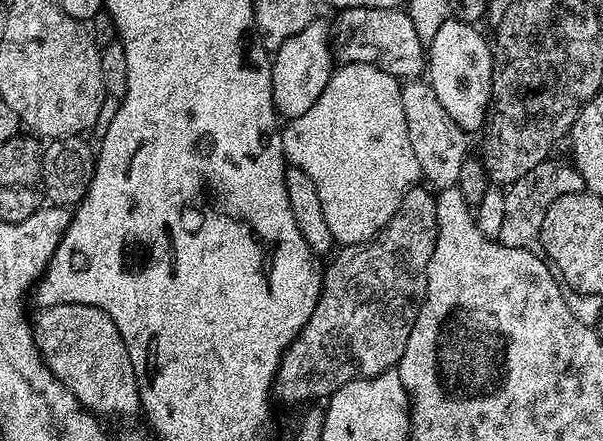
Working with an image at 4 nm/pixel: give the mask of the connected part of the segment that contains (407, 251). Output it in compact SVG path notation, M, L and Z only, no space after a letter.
M420 189L406 192L402 204L398 204L398 212L390 216L375 238L337 249L331 255L332 263L325 265L322 270L318 304L300 335L280 357L280 367L272 382L275 401L277 398L280 402L308 404L313 400L327 400L334 392L338 392L338 388L342 388L342 384L355 378L373 378L385 374L399 363L402 352L406 352L406 340L410 340L420 306L424 303L428 265L438 240L436 199L431 189Z

